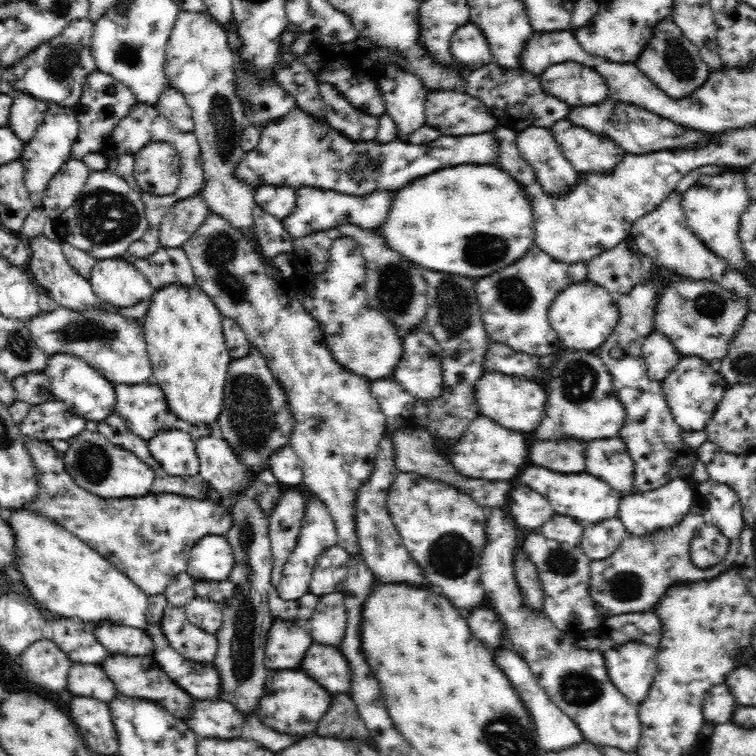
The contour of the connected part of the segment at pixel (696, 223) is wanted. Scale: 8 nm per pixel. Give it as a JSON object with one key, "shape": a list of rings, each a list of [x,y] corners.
{"shape":[[[734,170],[722,171],[715,175],[704,173],[696,179],[696,183],[681,194],[681,207],[690,230],[738,273],[753,280],[754,271],[745,259],[738,236],[740,215],[750,201],[743,173]]]}

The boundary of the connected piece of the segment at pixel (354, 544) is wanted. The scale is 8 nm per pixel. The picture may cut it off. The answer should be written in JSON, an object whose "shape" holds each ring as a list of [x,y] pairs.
{"shape":[[[210,211],[192,238],[181,247],[192,265],[196,286],[208,294],[224,317],[237,322],[249,338],[252,349],[264,357],[274,379],[285,390],[288,409],[295,420],[288,444],[300,459],[303,483],[328,507],[338,533],[337,545],[351,558],[358,558],[361,548],[356,534],[355,498],[360,486],[372,474],[378,443],[384,436],[387,422],[379,402],[371,395],[371,382],[336,363],[328,351],[321,326],[301,302],[280,300],[280,292],[272,288],[280,288],[280,281],[284,279],[262,259],[252,241],[226,219]]]}

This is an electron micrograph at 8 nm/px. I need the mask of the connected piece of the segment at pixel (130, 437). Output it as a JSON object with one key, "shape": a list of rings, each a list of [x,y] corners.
{"shape":[[[115,413],[108,416],[104,422],[100,422],[97,431],[103,434],[108,442],[133,452],[142,462],[151,466],[151,469],[158,477],[168,475],[163,472],[162,465],[152,457],[152,453],[148,448],[148,441],[136,436]]]}

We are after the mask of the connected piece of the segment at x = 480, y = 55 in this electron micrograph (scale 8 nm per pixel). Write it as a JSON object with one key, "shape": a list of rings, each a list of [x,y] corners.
{"shape":[[[470,22],[459,26],[452,35],[449,51],[466,71],[475,71],[494,62],[483,32]]]}

